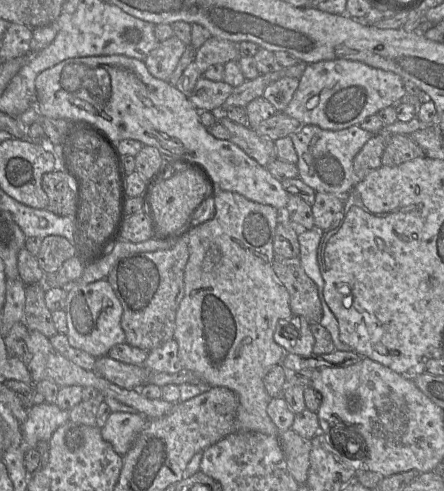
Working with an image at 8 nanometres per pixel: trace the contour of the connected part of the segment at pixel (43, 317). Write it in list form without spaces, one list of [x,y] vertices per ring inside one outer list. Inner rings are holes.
[[[28,284],[25,288],[25,308],[23,323],[29,330],[36,330],[48,338],[58,332],[52,320],[52,312],[45,303],[45,292],[48,288],[41,284]]]

